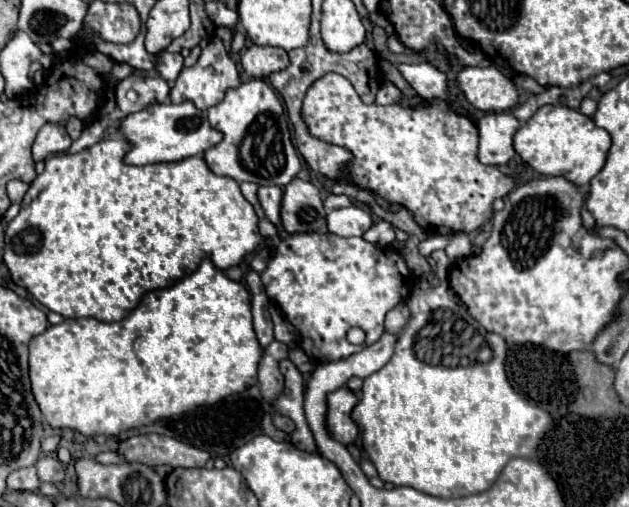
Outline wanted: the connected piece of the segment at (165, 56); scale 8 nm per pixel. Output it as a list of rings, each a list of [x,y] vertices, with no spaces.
[[[160,51],[158,53],[158,63],[156,63],[156,71],[160,73],[160,77],[164,77],[170,85],[174,85],[178,73],[182,71],[182,55],[180,53],[168,53],[168,51]]]

